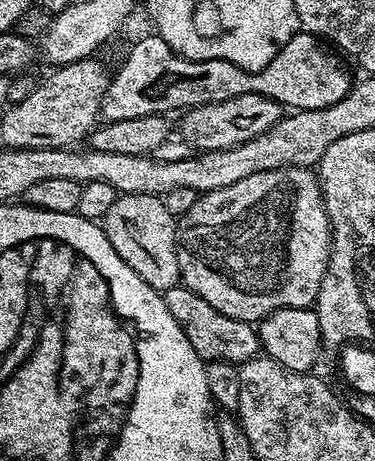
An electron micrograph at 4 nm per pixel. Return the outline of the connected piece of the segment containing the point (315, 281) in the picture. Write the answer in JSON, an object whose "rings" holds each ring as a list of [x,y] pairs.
{"rings":[[[270,169],[242,177],[235,185],[226,185],[226,189],[205,191],[185,215],[179,216],[175,226],[179,282],[198,293],[202,301],[214,305],[218,313],[256,325],[278,309],[315,304],[332,252],[332,226],[315,170]]]}

